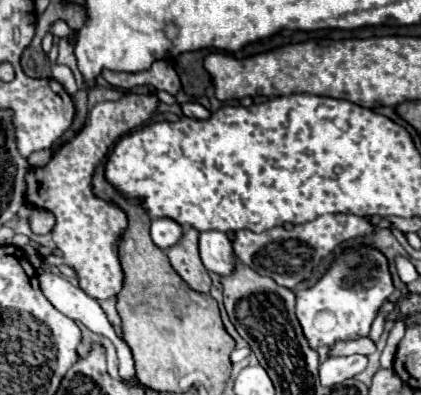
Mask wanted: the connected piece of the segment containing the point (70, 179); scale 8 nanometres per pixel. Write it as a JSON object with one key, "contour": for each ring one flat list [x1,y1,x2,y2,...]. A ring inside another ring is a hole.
{"contour":[[128,93,116,103,106,101,94,105,84,129,72,141,62,145,48,165,26,173,26,199,36,207,54,213,56,225,52,229,52,239,62,251,64,263,76,271,78,287,96,301,118,295,124,285,124,273,118,259,118,241,128,225,128,217,116,203,94,195,92,175,120,137,154,117,158,103,156,95]]}

